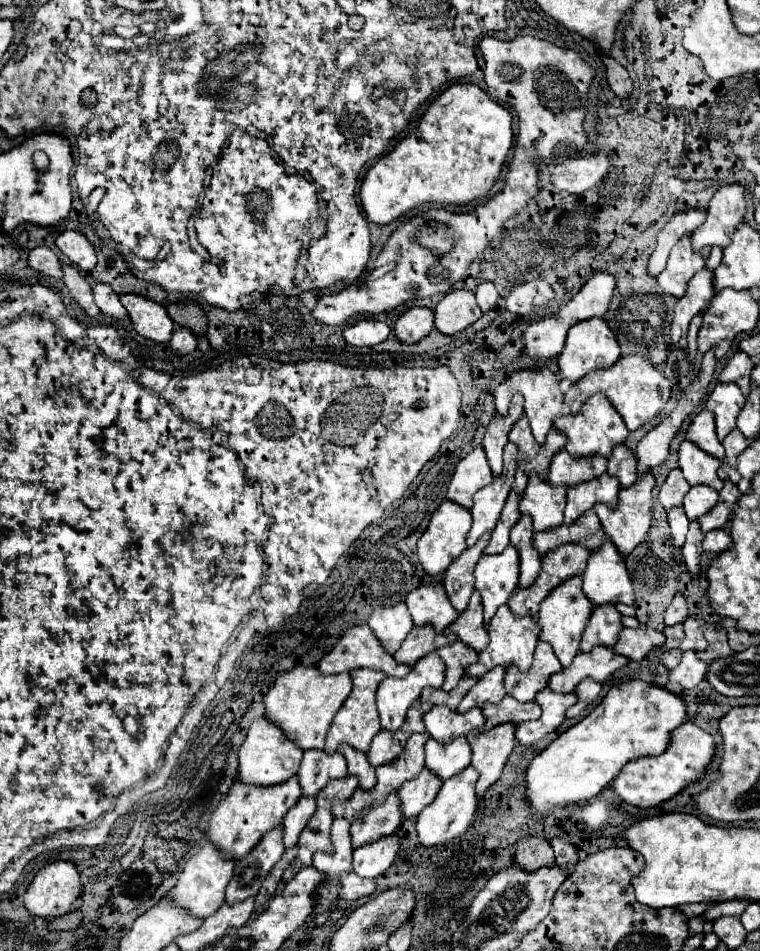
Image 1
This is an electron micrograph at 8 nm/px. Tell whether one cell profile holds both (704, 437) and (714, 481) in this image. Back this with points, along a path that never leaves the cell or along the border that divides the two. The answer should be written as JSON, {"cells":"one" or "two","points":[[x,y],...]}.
{"cells":"two","points":[[686,438],[695,445],[698,445],[699,449],[702,449],[705,453],[721,460]]}

